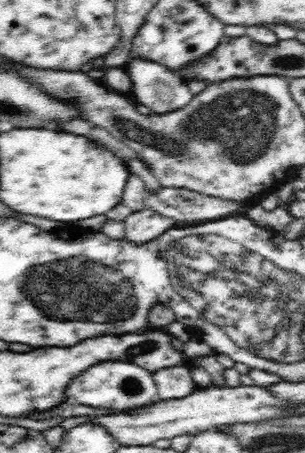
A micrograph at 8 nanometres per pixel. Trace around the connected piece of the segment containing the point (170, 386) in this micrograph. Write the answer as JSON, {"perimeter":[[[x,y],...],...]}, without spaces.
{"perimeter":[[[180,364],[155,371],[153,379],[162,400],[184,398],[198,389],[192,377],[191,364]]]}

